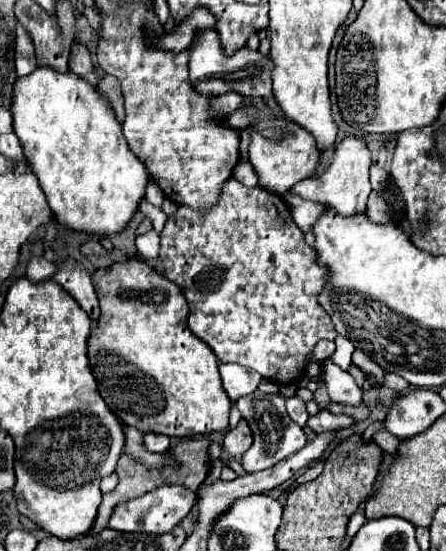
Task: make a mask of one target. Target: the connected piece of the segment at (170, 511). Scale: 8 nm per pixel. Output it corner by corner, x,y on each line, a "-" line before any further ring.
162,484
162,486
154,488
152,492
140,496
140,498
118,502
114,506
112,516
110,516
108,528
120,530
120,532
164,534
164,532
168,532
170,528
174,528
176,524
180,524
188,516
188,512
196,504
196,500
198,500
196,492
192,492
192,490
188,490
188,488
180,486
180,484

